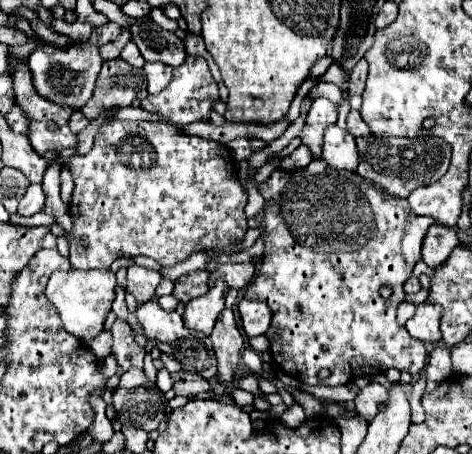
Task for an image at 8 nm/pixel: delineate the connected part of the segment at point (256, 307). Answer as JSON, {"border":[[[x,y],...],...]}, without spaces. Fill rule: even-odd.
{"border":[[[244,298],[240,300],[238,310],[242,316],[242,328],[246,336],[266,334],[266,330],[270,328],[270,320],[272,320],[272,312],[266,302],[254,302],[254,300]]]}

